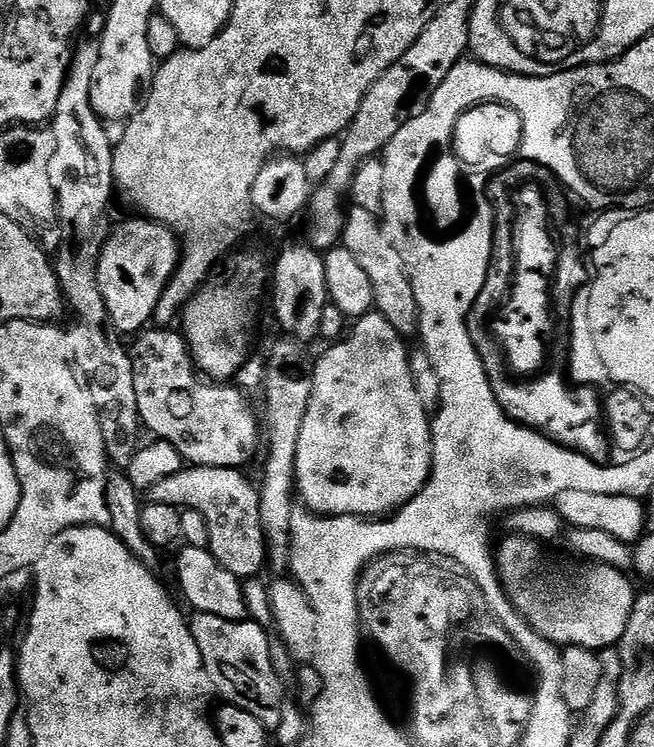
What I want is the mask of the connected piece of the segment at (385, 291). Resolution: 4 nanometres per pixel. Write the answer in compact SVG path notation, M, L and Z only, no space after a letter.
M355 206L349 207L344 222L342 247L354 254L364 273L370 277L370 286L374 289L375 311L379 312L382 318L386 318L390 326L394 326L399 336L415 337L420 326L418 302L414 298L414 290L410 286L410 278L402 262L402 254L398 254L396 241L386 231L377 213Z

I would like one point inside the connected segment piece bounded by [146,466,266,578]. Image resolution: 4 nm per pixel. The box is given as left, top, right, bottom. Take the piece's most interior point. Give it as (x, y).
(230, 504)

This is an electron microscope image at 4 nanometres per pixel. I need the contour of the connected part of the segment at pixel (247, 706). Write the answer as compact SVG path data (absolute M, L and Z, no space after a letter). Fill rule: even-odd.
M196 612L193 617L190 620L190 627L194 634L194 642L198 642L198 650L204 659L204 668L208 672L211 691L215 695L217 692L221 696L219 698L221 701L254 714L254 718L258 718L264 723L265 728L275 730L280 725L286 697L284 697L285 685L272 665L272 655L268 645L269 633L260 624L255 624L254 621L247 618L227 620L226 618L218 618L218 614L206 614L205 612Z

